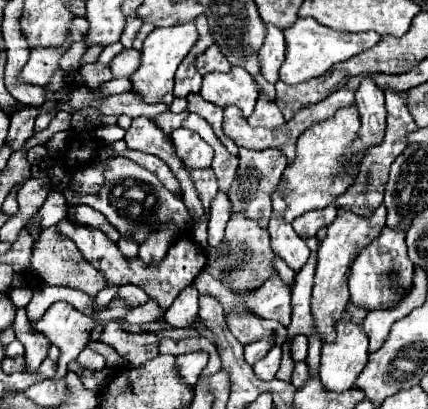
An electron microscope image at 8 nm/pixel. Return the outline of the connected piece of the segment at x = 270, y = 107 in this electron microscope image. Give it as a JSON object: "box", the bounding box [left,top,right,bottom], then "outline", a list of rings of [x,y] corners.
{"box":[248,94,286,128],"outline":[[[260,94],[254,112],[248,118],[250,126],[264,126],[264,128],[278,128],[282,126],[286,120],[282,116],[282,112],[278,110],[278,106],[274,102],[266,102],[266,96]]]}

